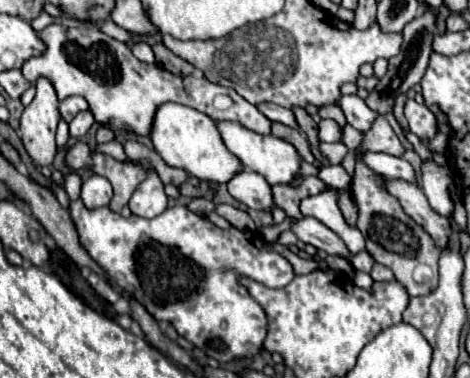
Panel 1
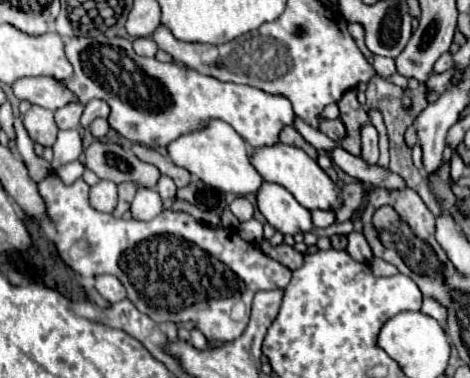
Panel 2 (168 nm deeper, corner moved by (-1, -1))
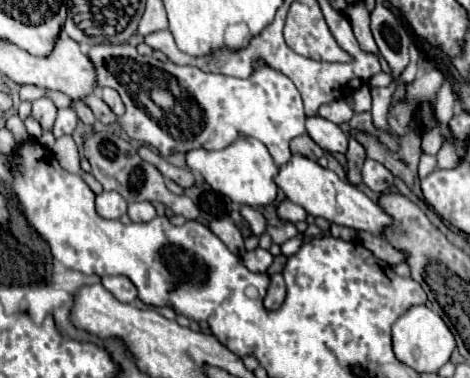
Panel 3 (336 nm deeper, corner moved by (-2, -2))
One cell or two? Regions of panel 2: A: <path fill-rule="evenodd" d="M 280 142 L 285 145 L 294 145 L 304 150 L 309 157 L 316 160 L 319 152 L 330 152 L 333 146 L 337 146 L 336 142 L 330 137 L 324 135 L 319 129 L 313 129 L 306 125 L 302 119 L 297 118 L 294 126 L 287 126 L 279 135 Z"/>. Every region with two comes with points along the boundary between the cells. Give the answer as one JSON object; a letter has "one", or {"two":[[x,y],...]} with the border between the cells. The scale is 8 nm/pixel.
{"A":{"two":[[293,127],[306,140],[319,151]]}}

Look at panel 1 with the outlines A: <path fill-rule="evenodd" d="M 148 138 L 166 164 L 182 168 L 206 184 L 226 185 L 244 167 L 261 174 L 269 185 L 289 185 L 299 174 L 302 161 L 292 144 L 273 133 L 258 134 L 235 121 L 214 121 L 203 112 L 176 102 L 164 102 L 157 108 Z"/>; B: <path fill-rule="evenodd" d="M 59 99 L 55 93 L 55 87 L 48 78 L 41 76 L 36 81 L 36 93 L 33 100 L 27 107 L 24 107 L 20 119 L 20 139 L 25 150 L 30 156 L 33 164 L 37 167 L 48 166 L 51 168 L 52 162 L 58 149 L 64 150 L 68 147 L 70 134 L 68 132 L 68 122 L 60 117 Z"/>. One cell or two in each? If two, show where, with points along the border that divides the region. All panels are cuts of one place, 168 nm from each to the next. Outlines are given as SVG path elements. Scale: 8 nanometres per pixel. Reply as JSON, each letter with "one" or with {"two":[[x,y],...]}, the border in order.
{"A":{"two":[[215,121],[220,139],[242,166]]},"B":{"two":[[60,117],[55,131],[55,143],[58,148]]}}

